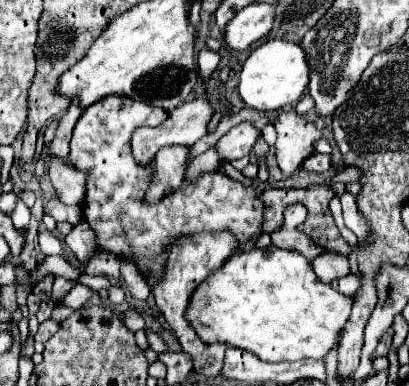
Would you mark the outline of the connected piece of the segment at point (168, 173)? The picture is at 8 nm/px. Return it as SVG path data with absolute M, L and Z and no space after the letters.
M170 145L160 149L160 153L156 153L156 181L152 183L150 191L148 191L148 201L154 203L158 199L162 199L168 191L180 187L184 173L186 173L186 161L190 159L190 149L188 145Z

